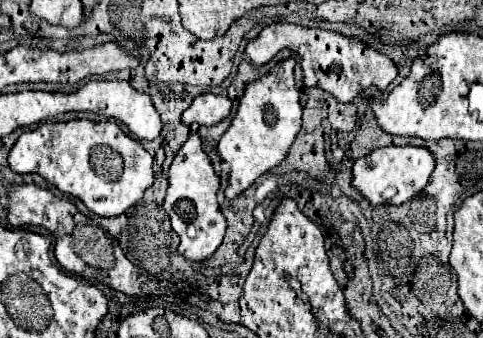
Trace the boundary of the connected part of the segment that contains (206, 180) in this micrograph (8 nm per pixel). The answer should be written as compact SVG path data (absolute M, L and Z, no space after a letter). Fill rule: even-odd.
M196 133L182 145L168 175L168 193L164 201L164 209L170 215L172 229L180 237L178 253L188 261L204 261L212 257L212 253L222 245L226 233L226 219L220 213L216 193L220 189L220 177L216 175L210 157L202 149L202 141Z

